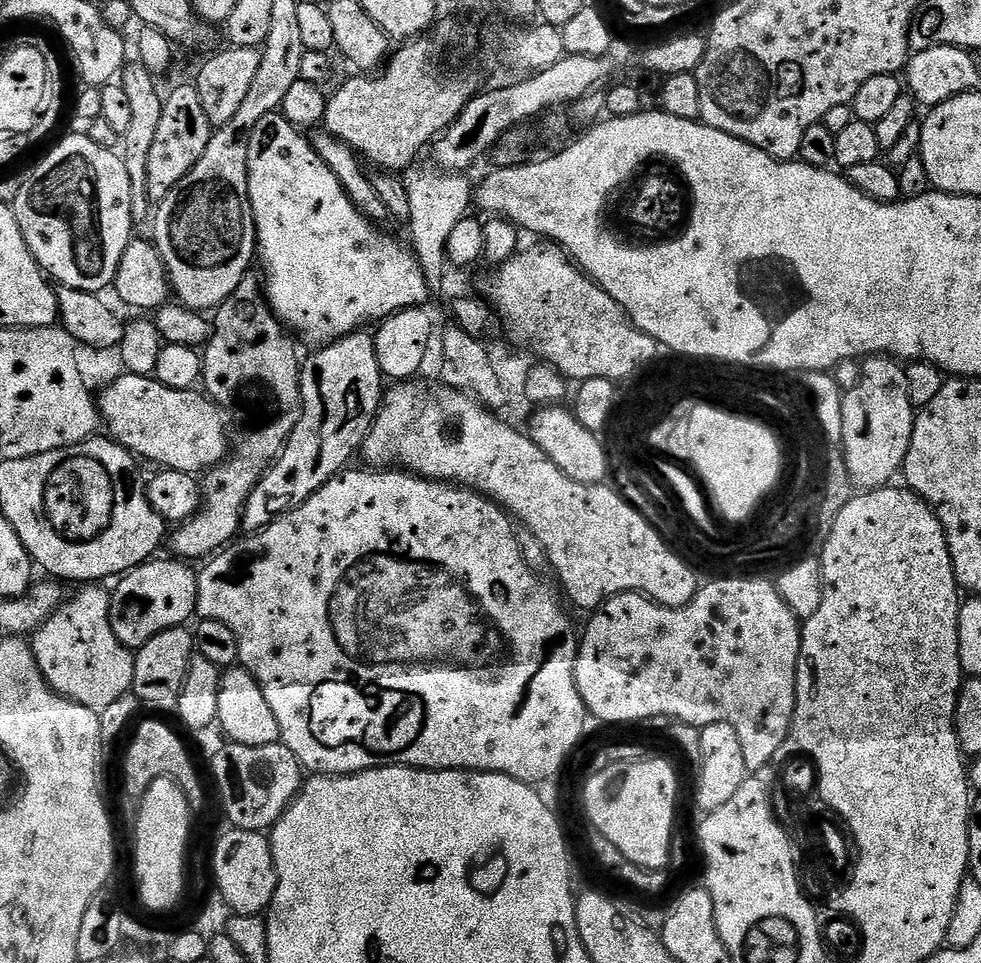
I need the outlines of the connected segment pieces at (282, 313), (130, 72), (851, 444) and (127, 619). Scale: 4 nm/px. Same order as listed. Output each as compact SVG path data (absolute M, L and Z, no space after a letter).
M271 112L266 114L254 126L254 134L250 138L248 147L248 197L252 207L252 217L256 223L256 246L258 249L259 263L264 263L264 284L266 289L266 304L273 316L291 330L301 341L312 344L311 346L323 346L333 344L335 340L341 340L344 336L349 336L352 332L359 332L365 326L364 324L375 325L377 322L385 320L387 316L392 316L395 312L401 312L407 308L419 308L427 305L430 289L428 279L424 277L424 271L416 253L412 251L407 243L399 244L392 236L387 236L383 232L383 227L377 226L373 221L367 220L359 210L350 202L342 182L334 178L334 170L318 158L318 154L312 149L312 141L301 129L295 128L294 125L280 112Z
M132 62L120 73L118 82L126 90L130 98L130 106L134 109L134 118L130 122L130 130L122 138L122 159L126 170L130 174L130 186L132 187L132 219L149 219L150 201L146 190L146 162L150 162L150 146L154 146L154 134L158 130L158 122L162 122L162 110L164 109L165 97L160 96L160 88L157 77L146 70L139 62Z
M883 354L869 356L860 365L861 378L849 392L844 392L840 402L842 418L841 447L847 462L849 476L857 489L871 490L887 487L903 467L913 426L916 421L916 409L910 402L910 386L907 385L905 365L901 361Z
M179 558L160 559L147 560L145 564L125 572L119 577L117 584L120 585L111 589L110 626L114 630L114 638L118 638L118 642L127 648L140 649L155 635L187 625L187 620L193 619L196 610L197 569Z

